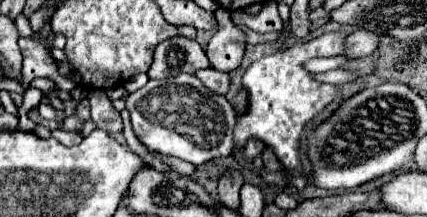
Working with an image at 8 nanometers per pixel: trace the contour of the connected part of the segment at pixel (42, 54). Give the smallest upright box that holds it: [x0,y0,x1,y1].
[19,35,75,93]

